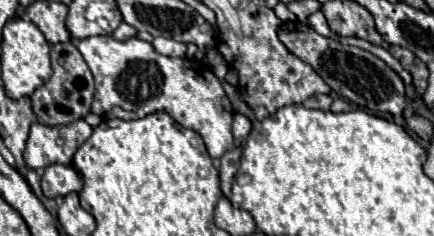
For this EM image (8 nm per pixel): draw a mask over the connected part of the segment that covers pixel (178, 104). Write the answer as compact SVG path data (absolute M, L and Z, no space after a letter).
M109 35L85 37L77 41L77 49L87 61L95 77L95 97L91 111L101 119L141 119L155 111L167 111L181 127L197 131L213 159L219 159L225 151L235 147L231 135L233 107L223 89L223 83L209 69L209 81L205 79L205 65L195 59L177 59L159 55L151 43L137 37L117 41Z

